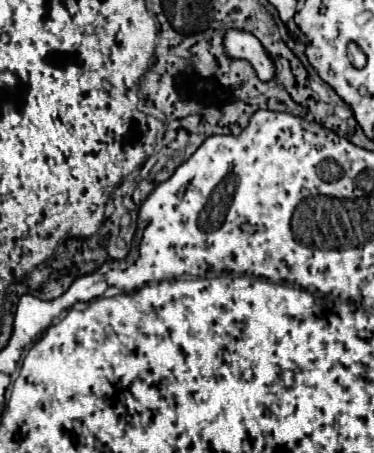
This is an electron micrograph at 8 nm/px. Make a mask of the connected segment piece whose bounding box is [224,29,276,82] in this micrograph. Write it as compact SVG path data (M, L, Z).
M228 29L224 33L224 53L230 59L244 59L248 61L258 79L263 82L270 81L274 77L274 61L268 55L268 51L262 47L262 43L258 43L258 39L242 29Z

